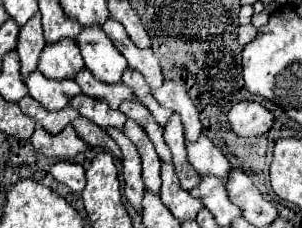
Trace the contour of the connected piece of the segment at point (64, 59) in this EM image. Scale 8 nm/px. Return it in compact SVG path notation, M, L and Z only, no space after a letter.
M61 39L53 45L45 45L37 69L49 79L63 81L63 79L75 79L83 67L85 65L77 43Z

